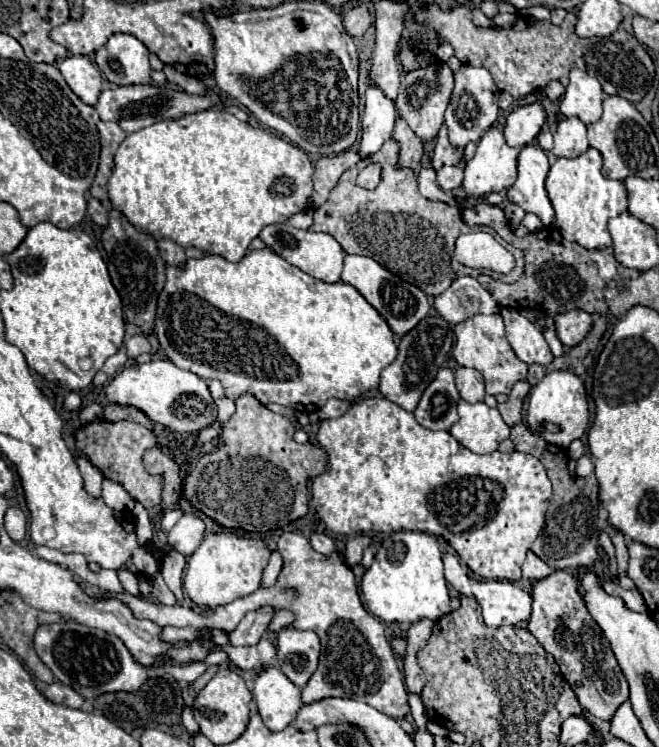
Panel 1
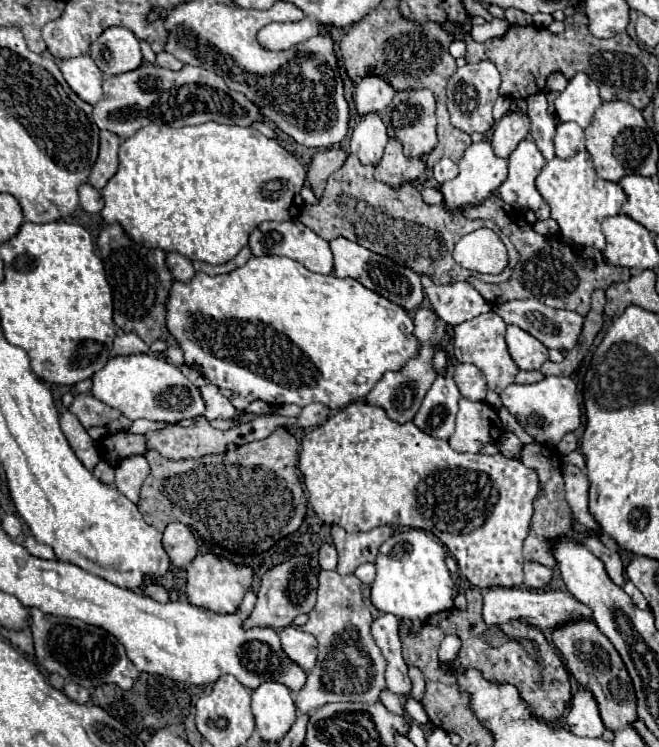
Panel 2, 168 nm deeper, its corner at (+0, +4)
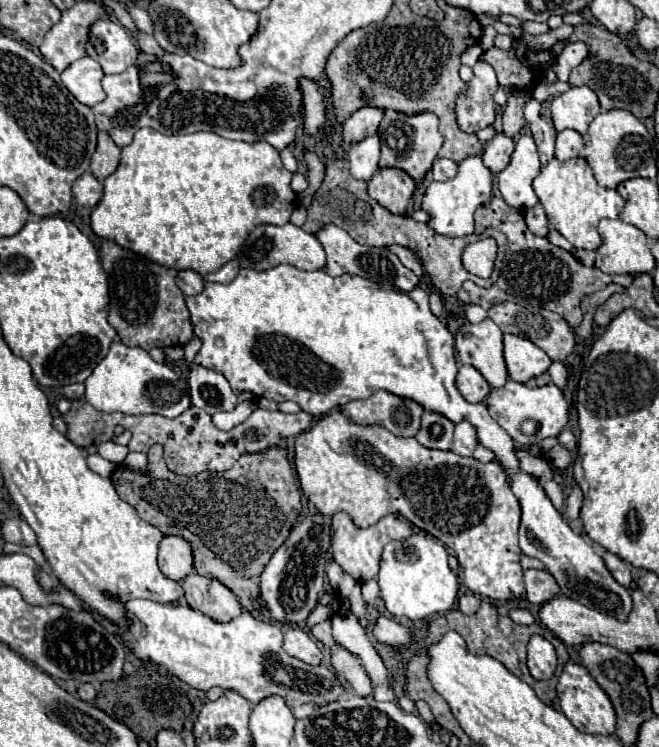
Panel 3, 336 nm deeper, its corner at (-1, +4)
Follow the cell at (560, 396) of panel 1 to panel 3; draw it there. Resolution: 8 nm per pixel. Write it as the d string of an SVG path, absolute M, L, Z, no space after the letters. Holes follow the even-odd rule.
M507 381L503 387L499 389L491 389L489 397L487 397L487 409L489 409L489 415L513 437L513 441L517 443L517 447L529 447L541 439L547 439L547 437L557 437L561 433L561 429L569 423L569 403L565 401L563 397L563 391L559 387L555 387L553 383L551 385L545 385L545 387L535 387L535 389L529 389L521 383L515 383L515 381ZM525 419L533 419L537 421L539 429L535 435L527 437L521 433L521 423Z

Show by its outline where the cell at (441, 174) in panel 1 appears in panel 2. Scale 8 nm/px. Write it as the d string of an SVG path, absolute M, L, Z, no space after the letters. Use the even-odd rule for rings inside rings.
M448 157L440 159L440 161L434 165L434 179L436 179L438 183L452 181L456 175L458 175L458 165L456 165L454 161L450 161Z

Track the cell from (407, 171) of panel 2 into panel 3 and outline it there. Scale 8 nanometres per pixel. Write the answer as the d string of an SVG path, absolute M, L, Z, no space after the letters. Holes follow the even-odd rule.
M381 169L369 183L367 193L381 207L395 215L403 215L415 191L415 181L407 177L401 169Z

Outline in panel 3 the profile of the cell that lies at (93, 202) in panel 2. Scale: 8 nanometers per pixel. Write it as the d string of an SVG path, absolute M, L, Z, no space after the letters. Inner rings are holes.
M83 173L73 183L73 197L79 205L93 209L103 197L103 185L91 173Z

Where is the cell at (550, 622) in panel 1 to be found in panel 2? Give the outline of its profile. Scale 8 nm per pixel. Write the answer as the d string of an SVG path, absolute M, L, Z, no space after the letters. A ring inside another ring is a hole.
M586 617L568 621L564 625L558 625L552 629L552 643L560 651L560 655L566 661L566 669L576 679L580 689L586 689L594 695L598 703L600 717L604 725L612 731L626 727L630 721L636 719L636 695L632 681L628 677L628 671L614 649L614 645L608 641L606 635L600 633L600 629Z

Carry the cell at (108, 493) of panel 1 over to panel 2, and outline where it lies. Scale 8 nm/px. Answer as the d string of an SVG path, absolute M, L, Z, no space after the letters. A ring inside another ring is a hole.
M100 461L100 463L96 465L94 475L96 475L102 483L106 483L106 485L112 485L112 483L114 483L114 467L108 465L106 461Z

